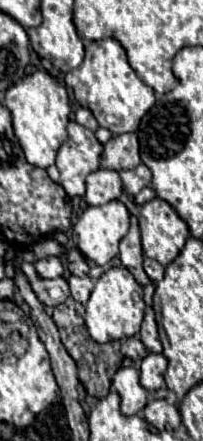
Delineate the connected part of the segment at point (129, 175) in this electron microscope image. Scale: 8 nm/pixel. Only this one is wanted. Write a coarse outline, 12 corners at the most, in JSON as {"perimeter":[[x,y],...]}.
{"perimeter":[[145,164],[121,170],[125,192],[135,196],[151,184],[151,170]]}

